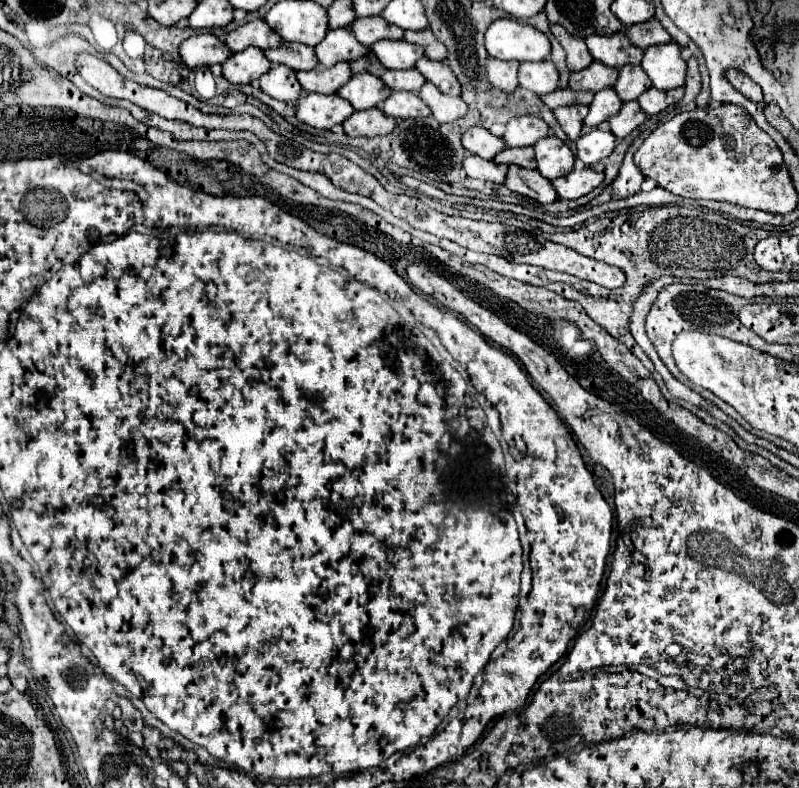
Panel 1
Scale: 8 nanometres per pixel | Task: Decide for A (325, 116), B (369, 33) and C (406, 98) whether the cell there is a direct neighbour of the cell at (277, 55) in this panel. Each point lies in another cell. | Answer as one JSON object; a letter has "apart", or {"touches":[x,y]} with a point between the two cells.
{"A":"apart","B":"apart","C":"apart"}

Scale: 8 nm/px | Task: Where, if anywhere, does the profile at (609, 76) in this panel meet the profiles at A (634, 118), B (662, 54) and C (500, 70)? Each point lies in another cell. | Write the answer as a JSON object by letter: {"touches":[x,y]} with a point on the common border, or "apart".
{"A":"apart","B":"apart","C":"apart"}

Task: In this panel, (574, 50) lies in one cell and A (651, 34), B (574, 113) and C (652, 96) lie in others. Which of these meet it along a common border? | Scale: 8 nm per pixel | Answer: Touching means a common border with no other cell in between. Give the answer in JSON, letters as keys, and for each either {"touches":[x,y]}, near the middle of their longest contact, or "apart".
{"A":"apart","B":"apart","C":"apart"}

